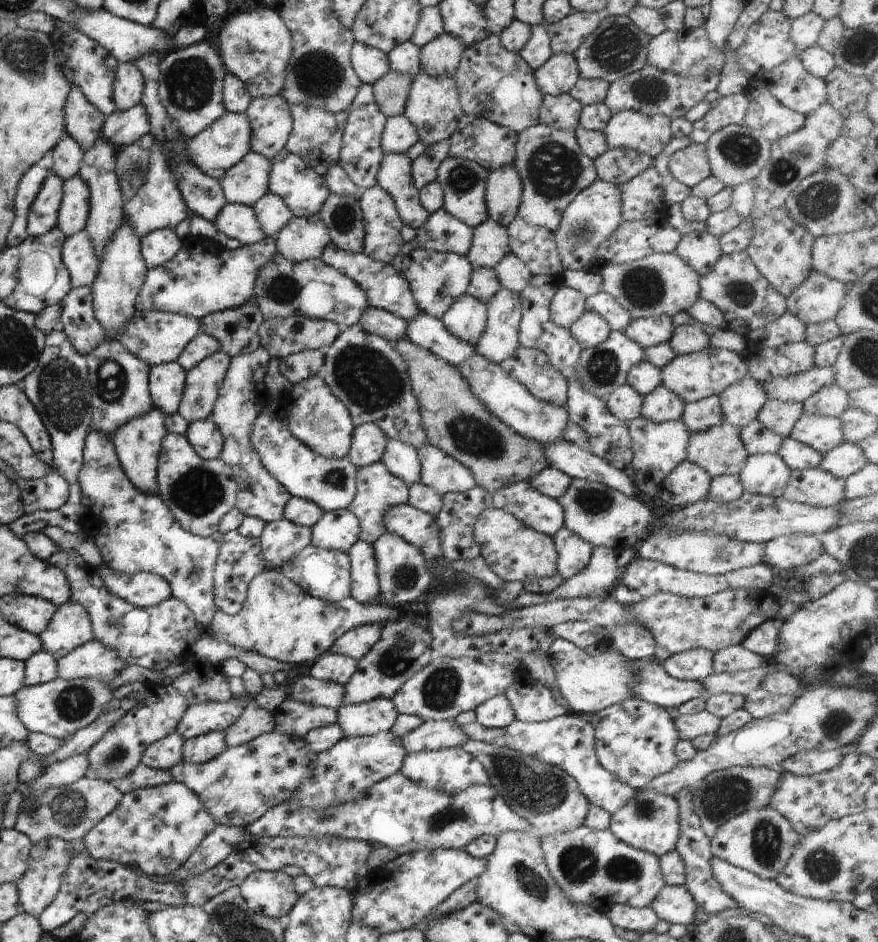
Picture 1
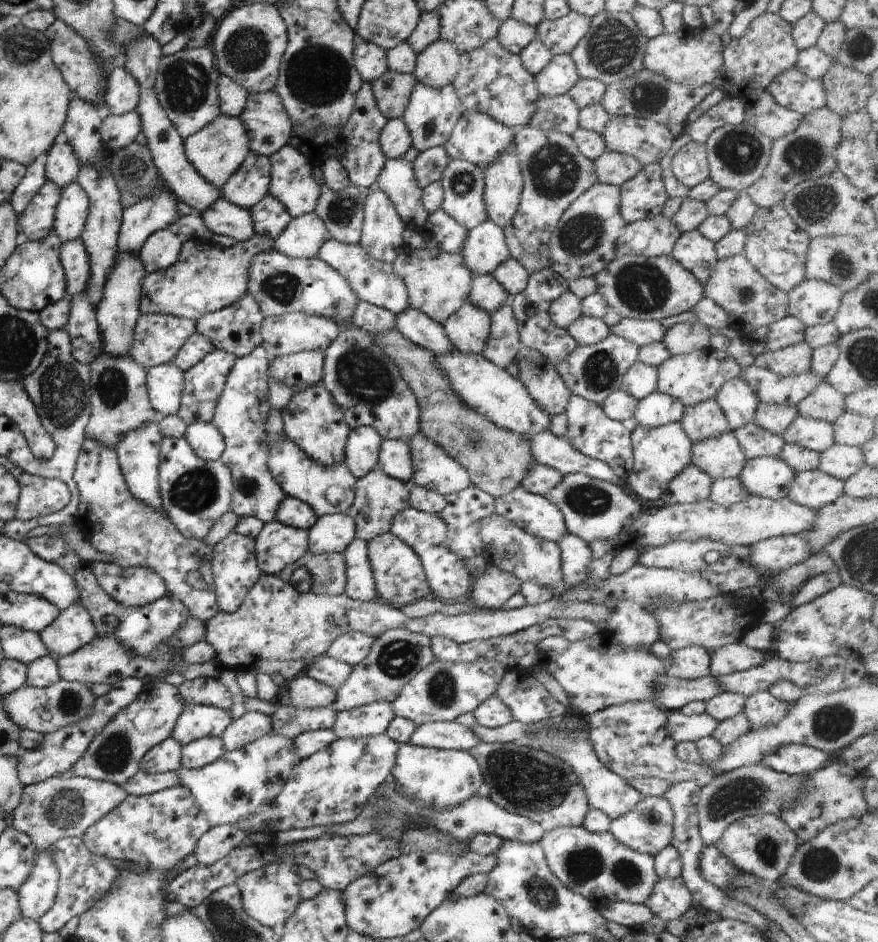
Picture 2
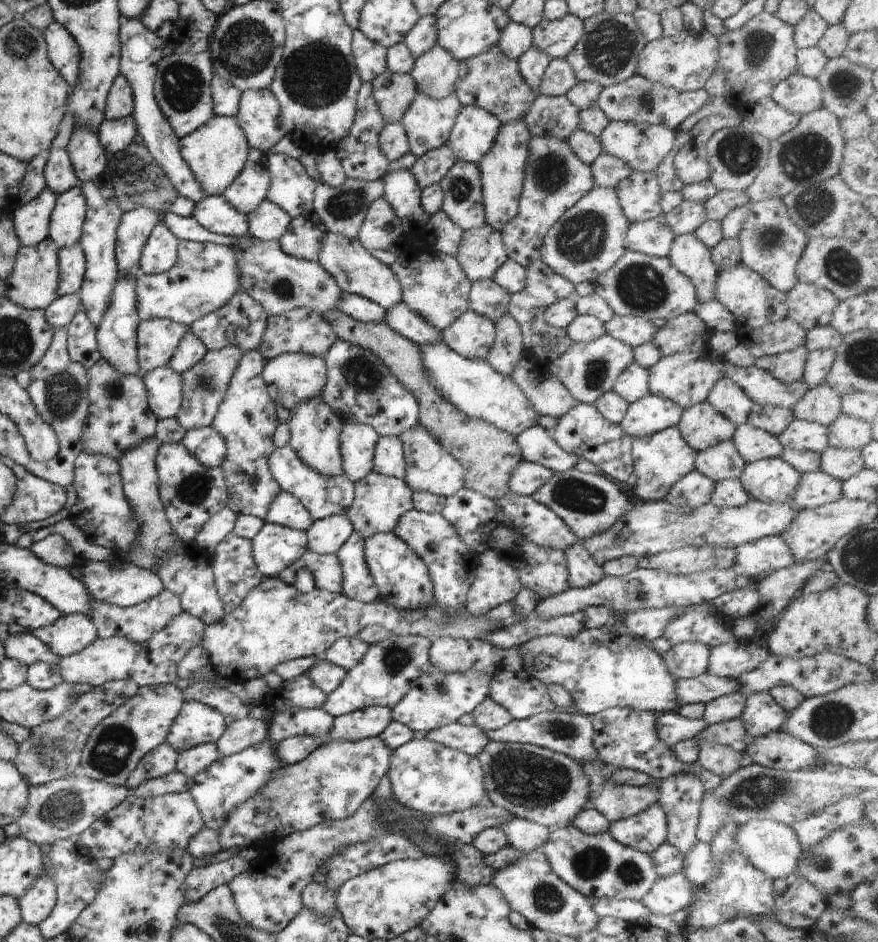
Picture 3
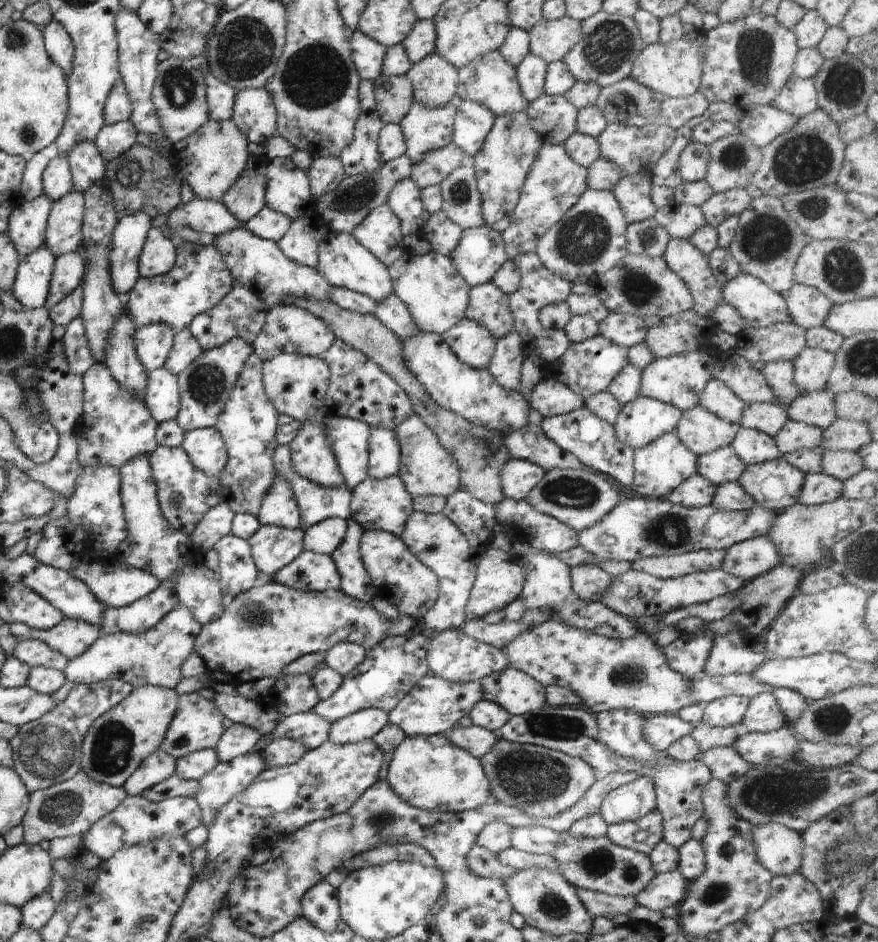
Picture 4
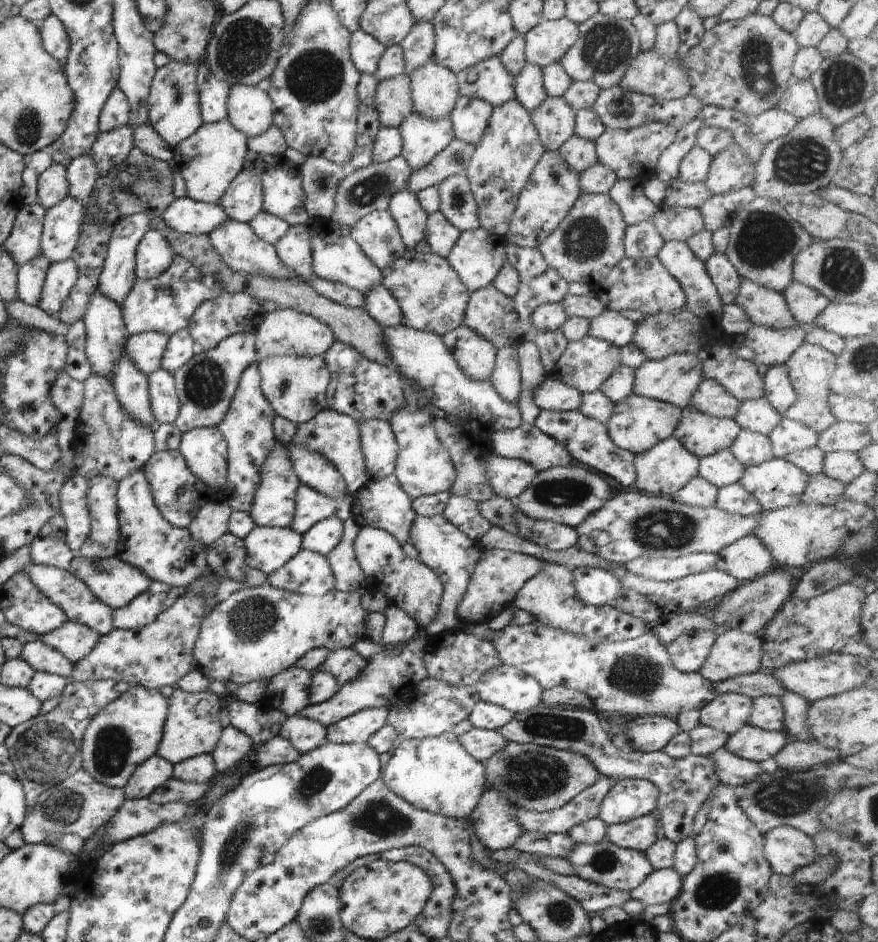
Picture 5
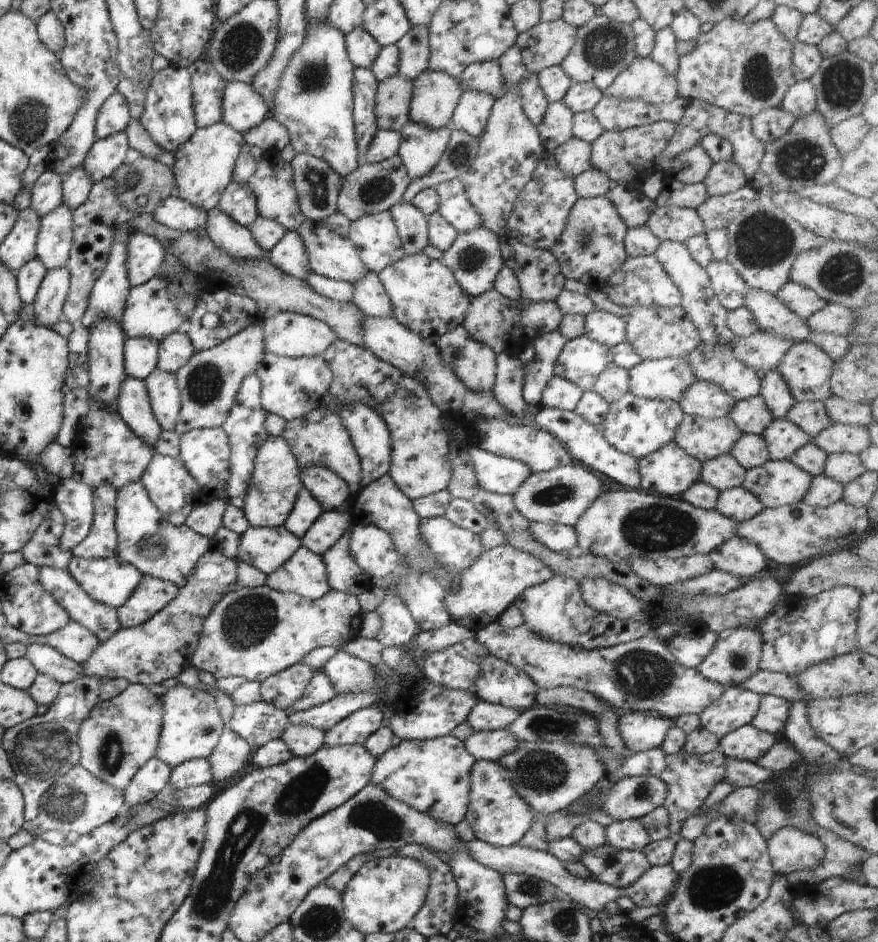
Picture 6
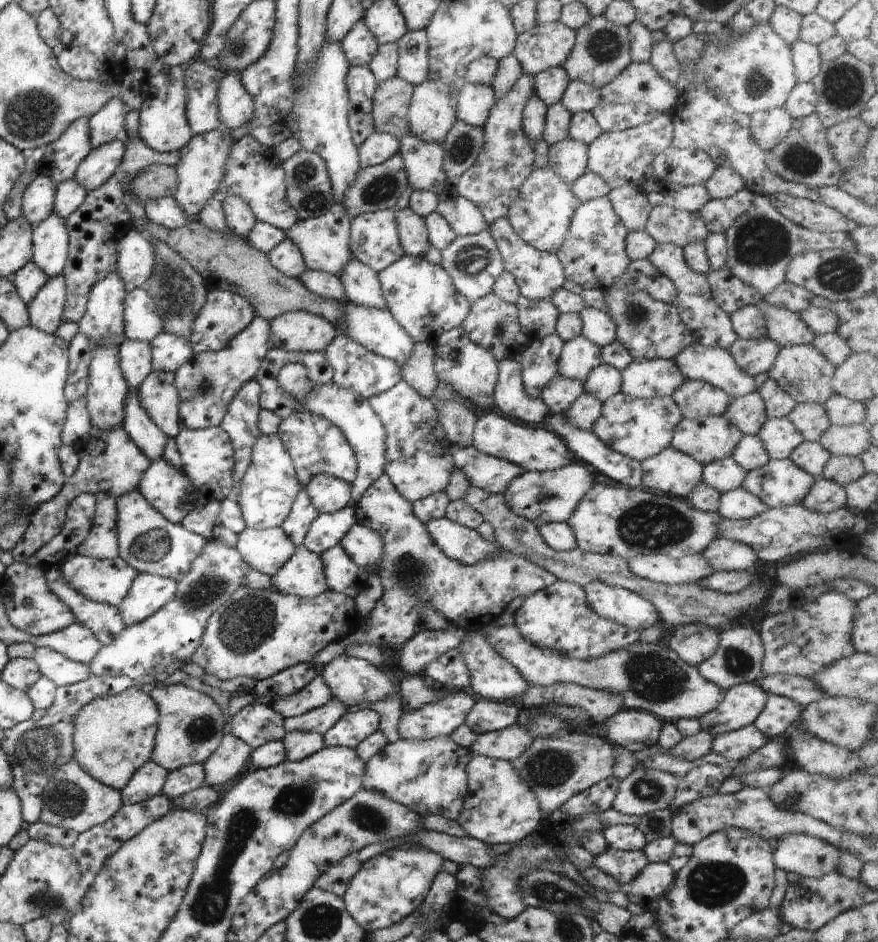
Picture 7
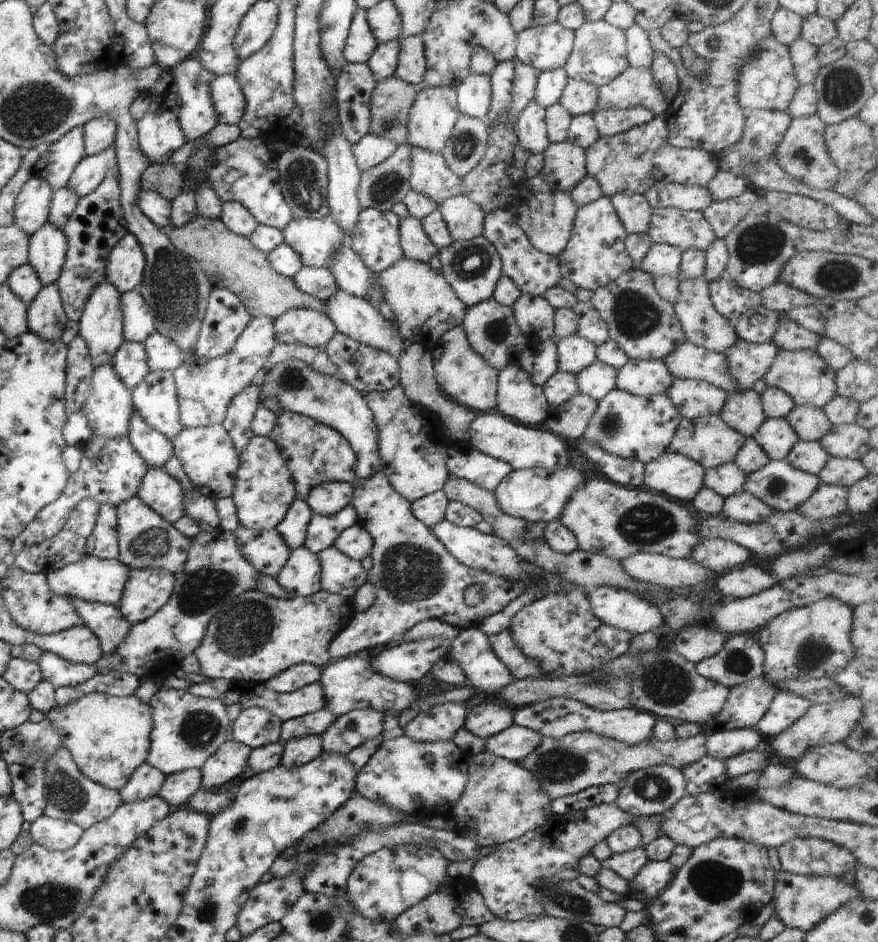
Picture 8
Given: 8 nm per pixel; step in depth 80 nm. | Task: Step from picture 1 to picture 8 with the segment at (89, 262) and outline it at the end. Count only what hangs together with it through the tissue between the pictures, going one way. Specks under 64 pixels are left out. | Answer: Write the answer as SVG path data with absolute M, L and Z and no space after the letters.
M55 283L41 287L35 298L27 304L28 331L43 340L59 341L67 320Z

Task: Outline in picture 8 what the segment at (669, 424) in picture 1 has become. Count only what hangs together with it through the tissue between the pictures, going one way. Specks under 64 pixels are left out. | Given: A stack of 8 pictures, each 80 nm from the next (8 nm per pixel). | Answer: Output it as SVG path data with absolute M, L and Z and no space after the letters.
M665 451L655 460L644 464L643 487L655 493L662 493L669 499L689 502L703 487L704 468L686 456Z

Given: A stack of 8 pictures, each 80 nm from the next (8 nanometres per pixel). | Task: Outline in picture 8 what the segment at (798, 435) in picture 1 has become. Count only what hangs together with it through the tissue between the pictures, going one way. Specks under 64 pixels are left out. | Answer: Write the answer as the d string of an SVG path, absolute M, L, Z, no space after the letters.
M765 419L751 438L770 461L783 461L790 448L798 441L785 419Z

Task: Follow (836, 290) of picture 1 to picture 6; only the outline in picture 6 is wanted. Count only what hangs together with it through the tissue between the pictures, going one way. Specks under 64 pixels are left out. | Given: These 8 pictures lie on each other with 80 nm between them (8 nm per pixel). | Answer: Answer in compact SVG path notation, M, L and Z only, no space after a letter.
M789 280L783 283L773 295L804 321L811 313L817 312L827 303L822 298L819 298L813 292L813 289L805 288Z

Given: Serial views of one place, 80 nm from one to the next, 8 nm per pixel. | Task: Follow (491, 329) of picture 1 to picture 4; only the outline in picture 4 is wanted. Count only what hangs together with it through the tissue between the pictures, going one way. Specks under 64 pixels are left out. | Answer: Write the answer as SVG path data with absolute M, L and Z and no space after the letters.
M513 330L494 341L494 353L486 366L494 381L508 391L518 391L523 344Z

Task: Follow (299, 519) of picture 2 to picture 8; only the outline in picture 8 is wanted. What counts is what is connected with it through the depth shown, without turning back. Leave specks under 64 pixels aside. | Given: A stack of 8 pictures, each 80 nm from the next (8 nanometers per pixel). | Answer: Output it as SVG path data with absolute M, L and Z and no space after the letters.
M251 437L238 454L239 466L235 471L230 497L241 527L254 531L274 529L283 520L288 506L293 501L295 489L286 462L277 446L269 437Z

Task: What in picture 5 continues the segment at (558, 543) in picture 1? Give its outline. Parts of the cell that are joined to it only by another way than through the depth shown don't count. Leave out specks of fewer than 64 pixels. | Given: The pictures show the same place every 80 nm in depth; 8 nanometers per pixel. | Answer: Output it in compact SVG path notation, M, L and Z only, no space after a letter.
M577 567L570 571L570 573L573 575L573 584L576 595L579 597L579 600L583 601L583 604L593 605L596 607L609 606L617 609L615 608L616 603L624 596L624 594L622 588L620 587L620 582L616 578L613 578L611 573L595 567Z

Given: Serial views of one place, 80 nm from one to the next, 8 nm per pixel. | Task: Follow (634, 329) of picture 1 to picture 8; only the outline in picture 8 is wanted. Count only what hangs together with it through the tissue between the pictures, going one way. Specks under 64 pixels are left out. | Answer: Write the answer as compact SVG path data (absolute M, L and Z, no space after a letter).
M577 301L571 308L576 318L576 335L591 344L600 345L608 338L607 325L600 314L585 301Z

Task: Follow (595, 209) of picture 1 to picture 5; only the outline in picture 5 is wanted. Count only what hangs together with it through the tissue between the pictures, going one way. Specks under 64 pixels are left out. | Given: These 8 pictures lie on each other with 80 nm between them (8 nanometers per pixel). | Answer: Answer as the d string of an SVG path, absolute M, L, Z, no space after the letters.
M581 193L559 226L535 249L566 283L583 282L596 290L607 273L624 257L626 224L606 194Z

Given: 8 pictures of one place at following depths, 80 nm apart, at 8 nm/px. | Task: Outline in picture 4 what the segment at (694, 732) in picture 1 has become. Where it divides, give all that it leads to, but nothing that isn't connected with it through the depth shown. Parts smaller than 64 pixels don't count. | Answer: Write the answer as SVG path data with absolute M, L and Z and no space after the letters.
M676 714L646 716L642 722L642 737L654 749L664 751L674 740L687 736L693 727Z

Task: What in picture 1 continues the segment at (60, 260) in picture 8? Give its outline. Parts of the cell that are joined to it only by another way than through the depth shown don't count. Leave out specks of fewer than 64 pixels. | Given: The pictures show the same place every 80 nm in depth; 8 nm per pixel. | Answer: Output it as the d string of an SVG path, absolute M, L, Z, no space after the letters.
M77 175L62 182L62 199L56 223L64 238L83 230L89 212L87 185Z

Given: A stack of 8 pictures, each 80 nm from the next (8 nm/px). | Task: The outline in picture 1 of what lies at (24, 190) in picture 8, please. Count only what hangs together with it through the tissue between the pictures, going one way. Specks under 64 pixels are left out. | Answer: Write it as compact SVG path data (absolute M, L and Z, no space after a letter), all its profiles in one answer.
M64 134L61 141L51 149L51 174L57 176L59 180L66 181L78 174L82 154L84 153L79 145Z

